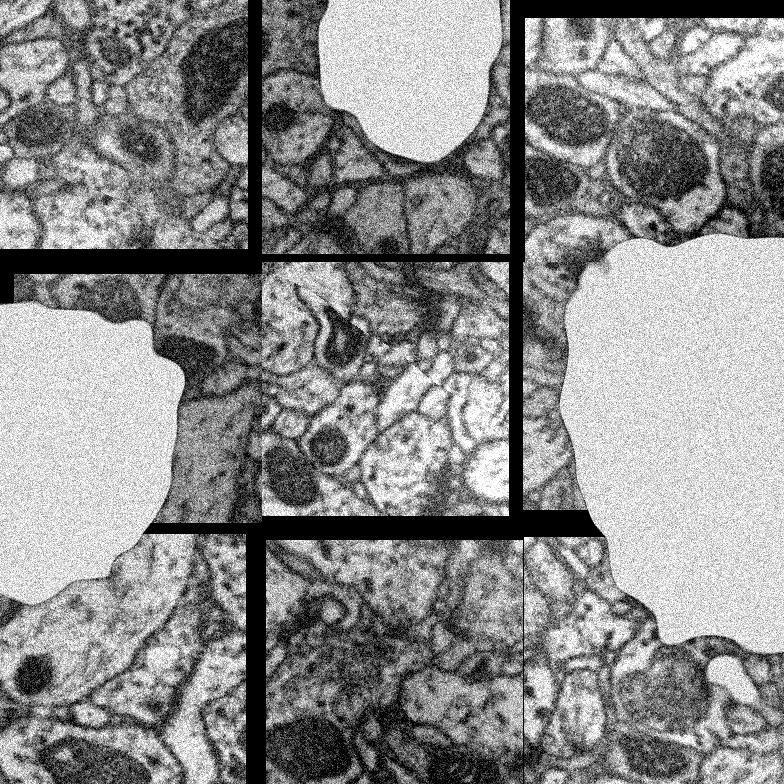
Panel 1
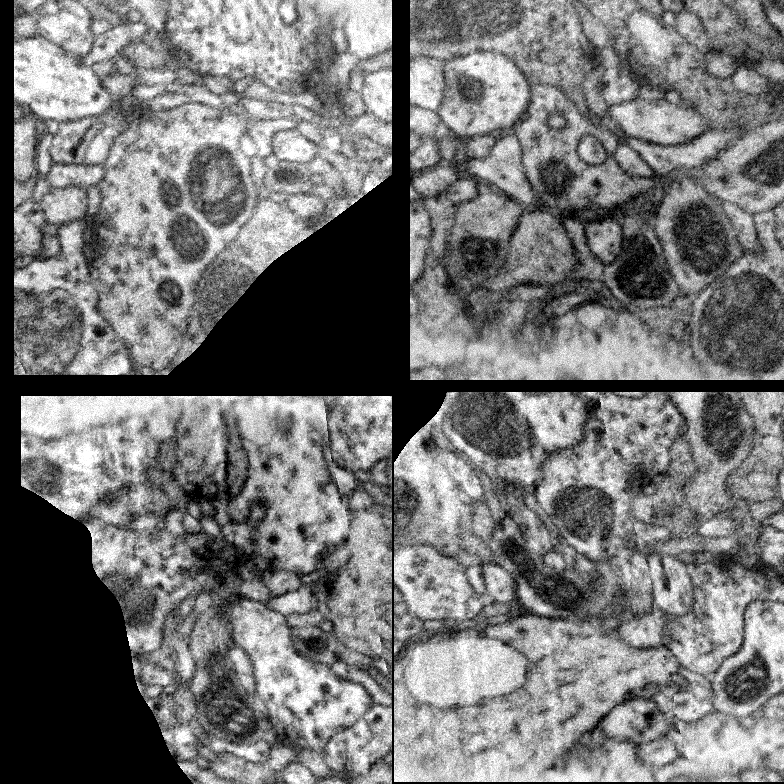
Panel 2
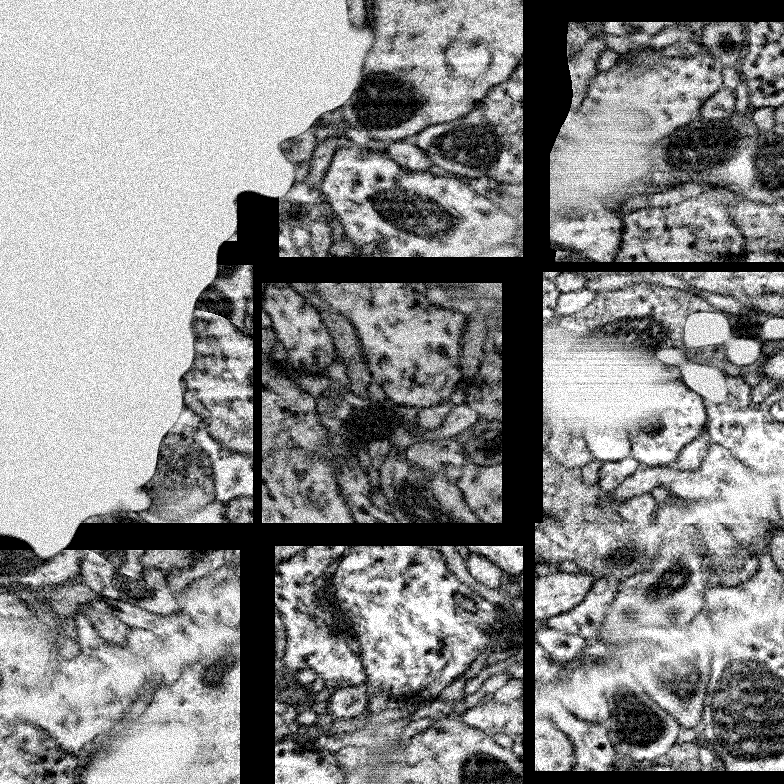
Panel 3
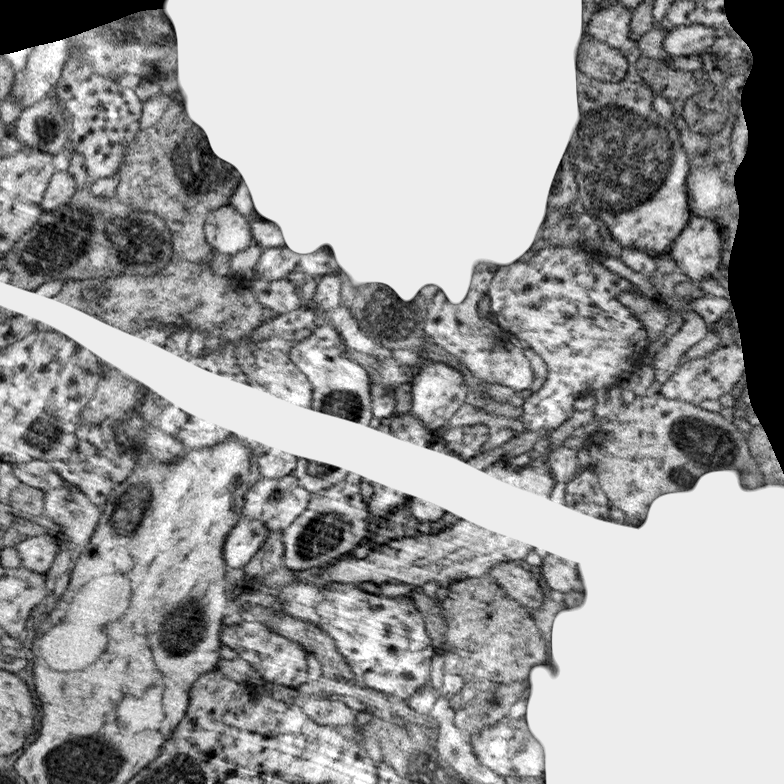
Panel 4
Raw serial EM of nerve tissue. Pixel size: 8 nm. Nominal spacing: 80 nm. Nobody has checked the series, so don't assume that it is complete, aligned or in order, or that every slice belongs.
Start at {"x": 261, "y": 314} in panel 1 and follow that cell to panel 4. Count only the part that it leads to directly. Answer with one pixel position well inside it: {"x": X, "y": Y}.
{"x": 273, "y": 377}

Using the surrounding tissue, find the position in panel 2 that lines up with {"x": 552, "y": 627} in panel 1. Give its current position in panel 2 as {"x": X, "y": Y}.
{"x": 387, "y": 620}

